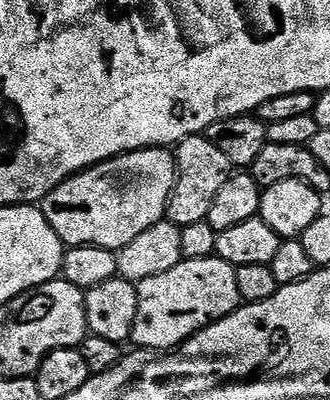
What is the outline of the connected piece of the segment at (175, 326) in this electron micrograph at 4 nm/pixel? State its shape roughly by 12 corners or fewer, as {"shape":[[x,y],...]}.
{"shape":[[183,260],[137,282],[133,344],[173,351],[243,304],[236,269]]}

